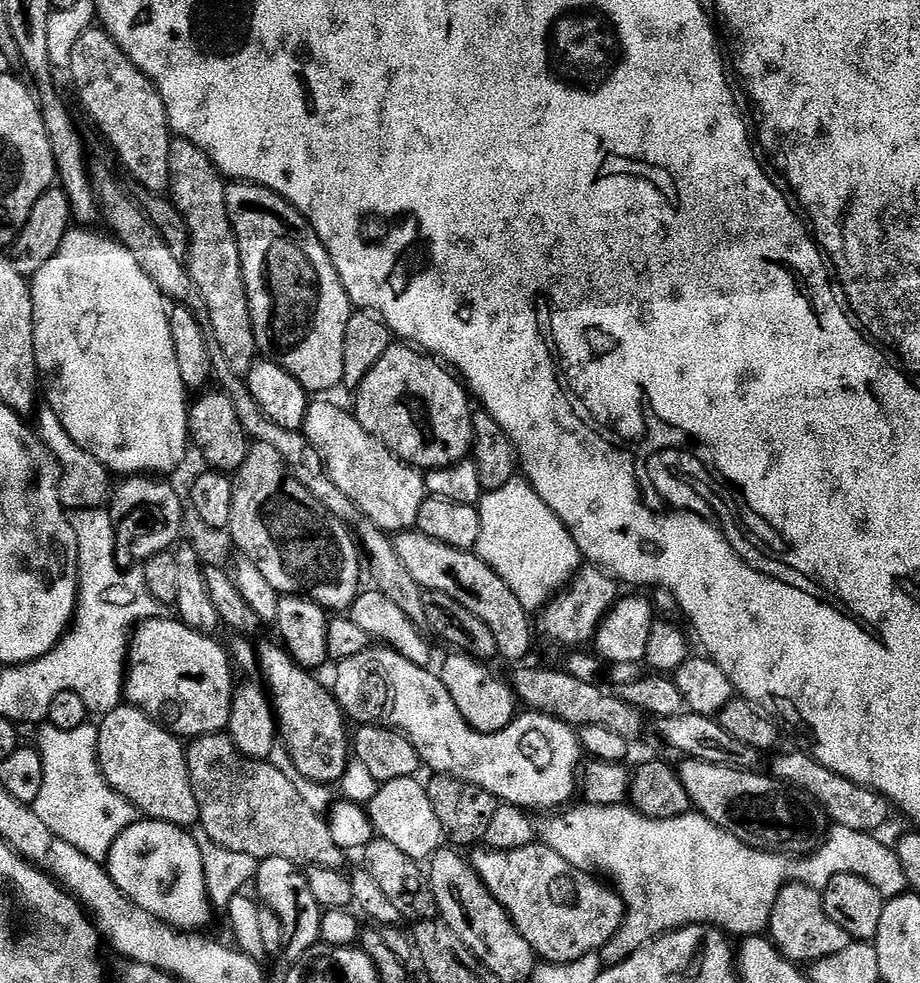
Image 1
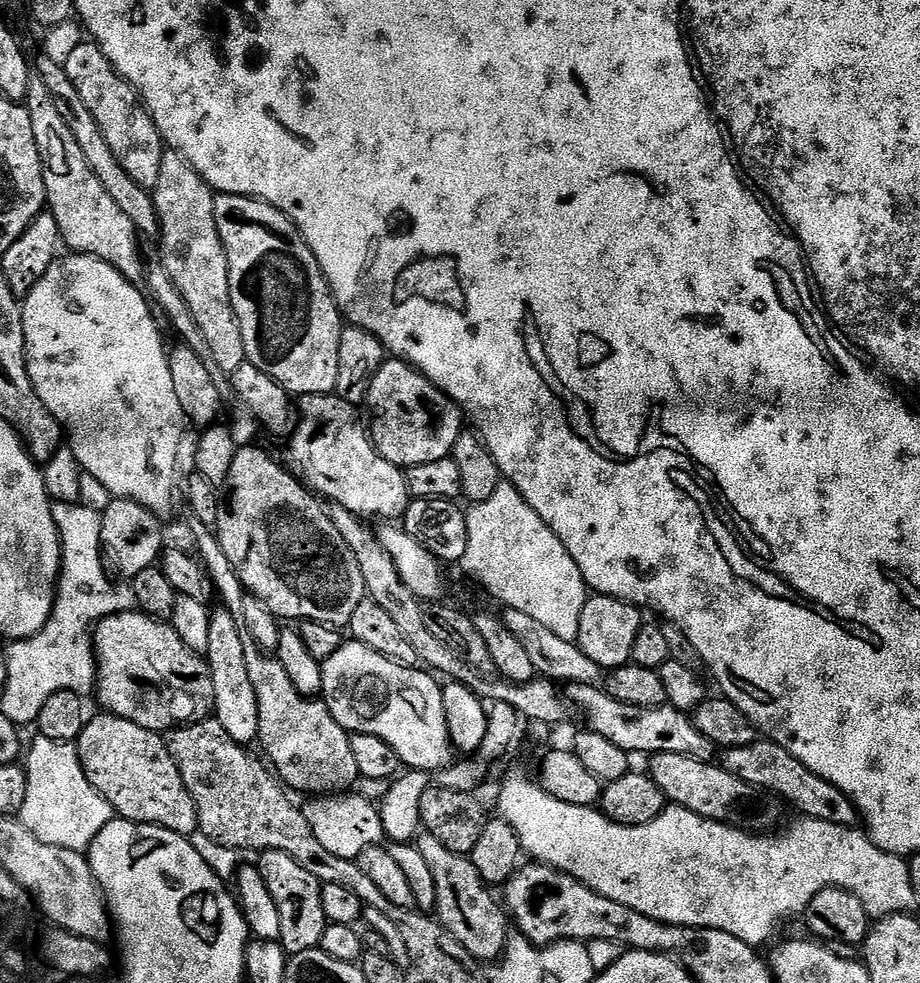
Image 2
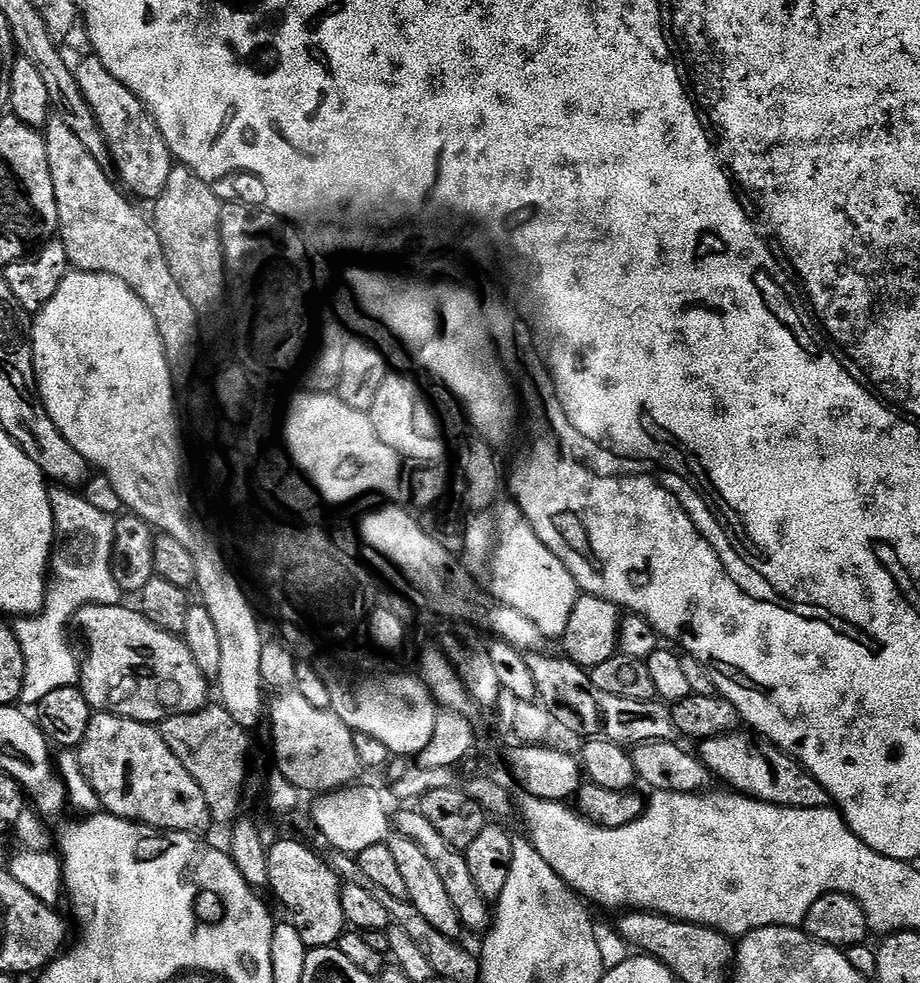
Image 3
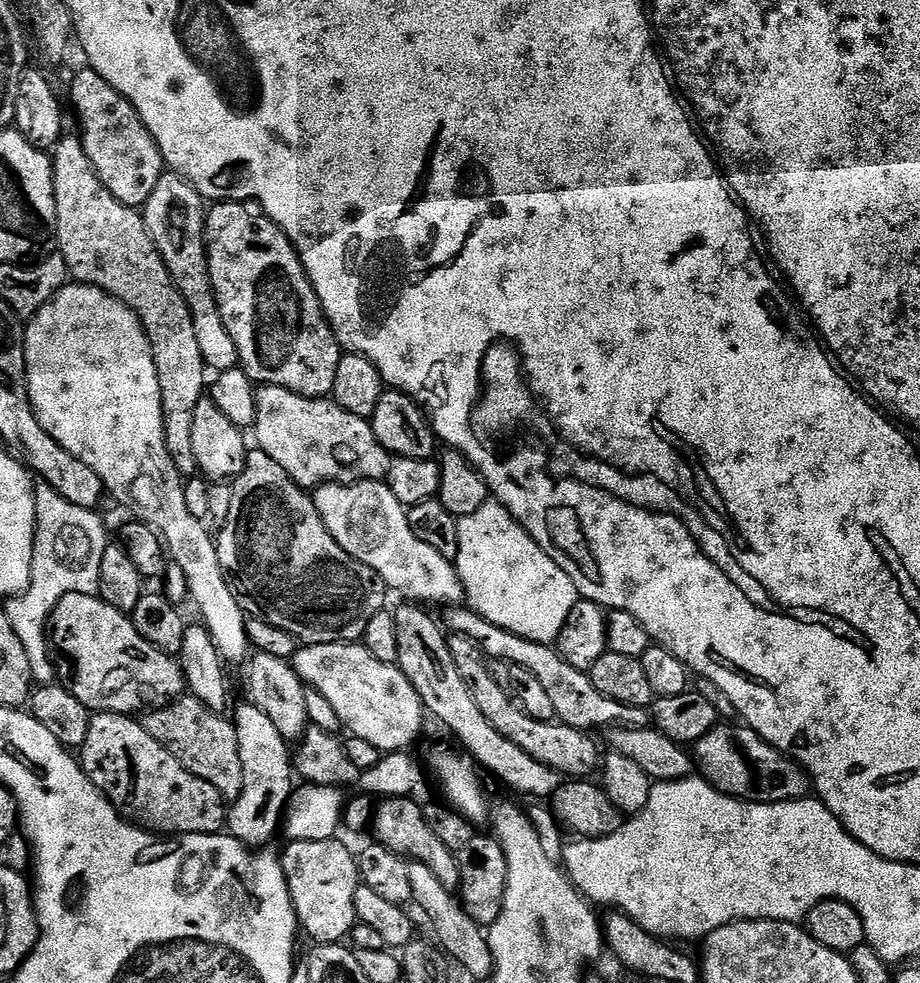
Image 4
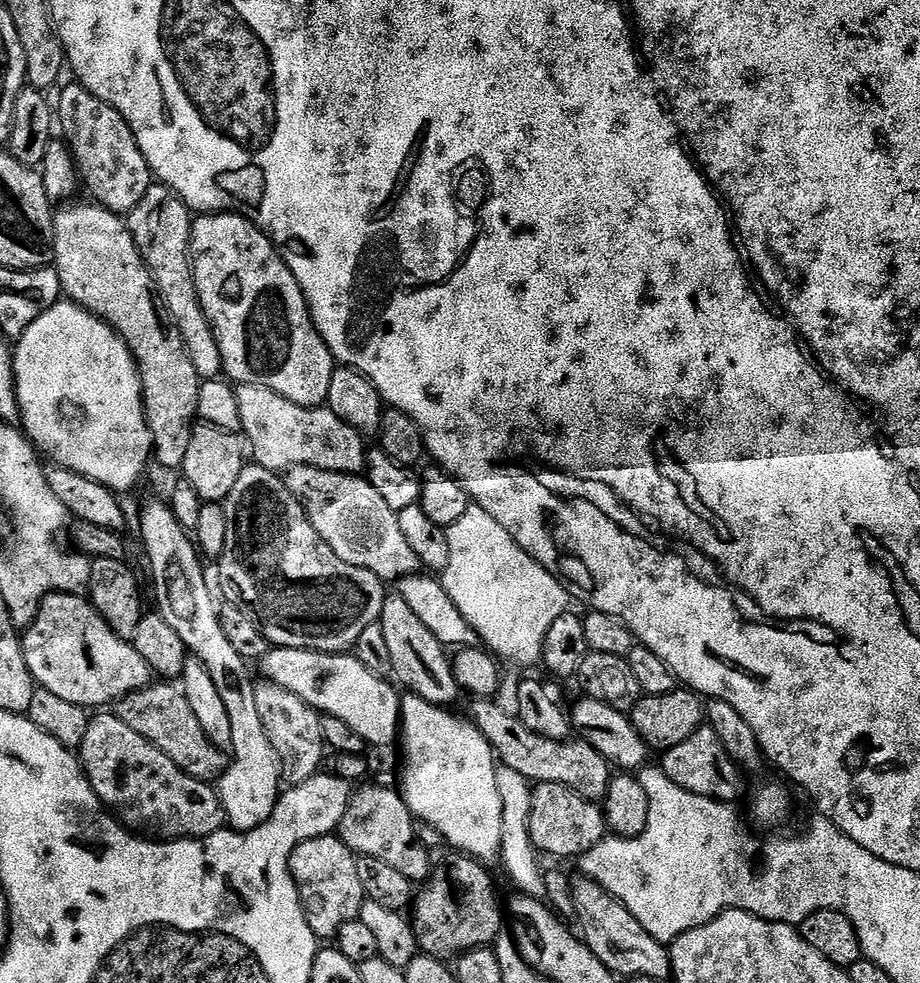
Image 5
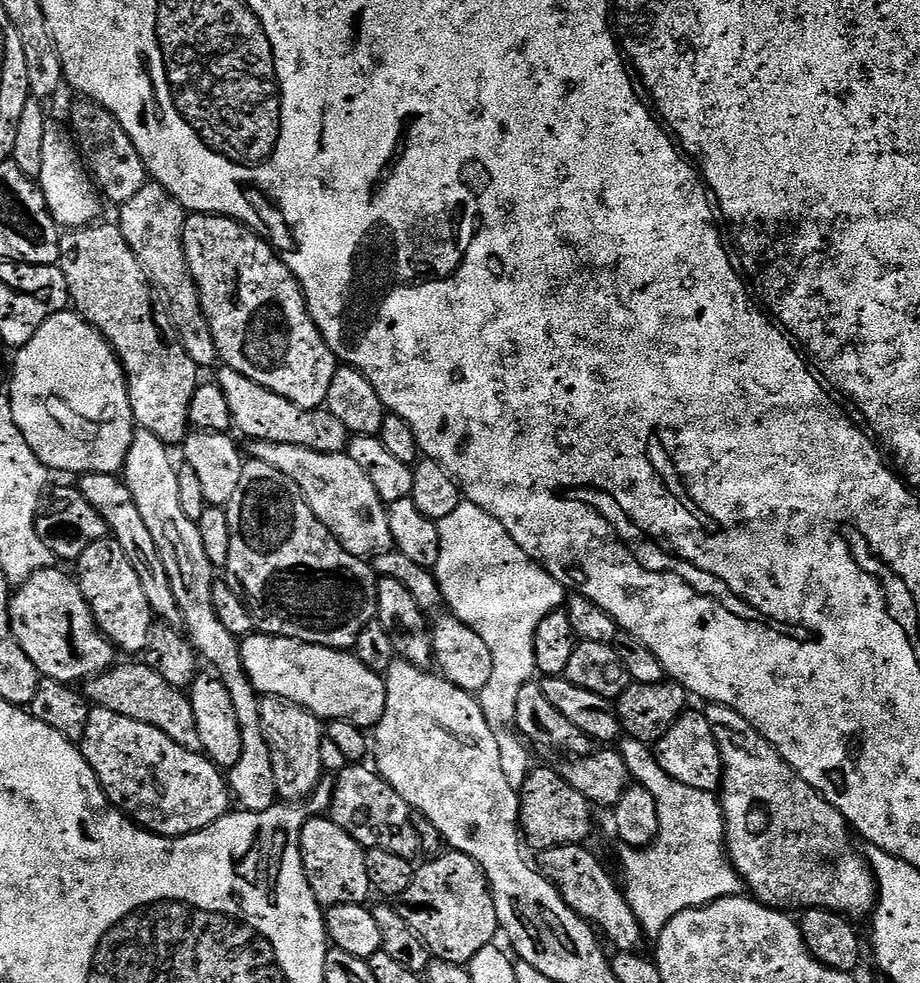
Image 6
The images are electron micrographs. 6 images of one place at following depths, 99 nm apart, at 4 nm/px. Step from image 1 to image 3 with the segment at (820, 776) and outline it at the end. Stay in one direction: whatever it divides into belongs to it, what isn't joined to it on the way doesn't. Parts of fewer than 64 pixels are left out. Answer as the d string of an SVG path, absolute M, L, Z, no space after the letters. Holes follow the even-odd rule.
M737 730L703 741L699 745L698 755L713 777L717 781L725 780L732 787L729 789L733 793L761 800L763 804L779 804L782 808L829 807L828 791L812 777L812 773L799 760L779 750L773 751L773 756L767 756L763 746L765 747L755 735Z

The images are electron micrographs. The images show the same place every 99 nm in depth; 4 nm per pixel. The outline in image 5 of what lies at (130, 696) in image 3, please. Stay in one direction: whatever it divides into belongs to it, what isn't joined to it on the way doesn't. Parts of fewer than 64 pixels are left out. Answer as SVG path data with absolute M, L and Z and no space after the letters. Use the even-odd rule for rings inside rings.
M76 592L45 596L31 621L28 636L26 632L26 648L34 660L36 655L37 665L44 664L44 668L33 667L32 678L37 685L92 710L95 704L108 706L111 700L119 702L128 693L145 688L154 673L135 643L131 639L123 640L92 600L80 596L83 595Z

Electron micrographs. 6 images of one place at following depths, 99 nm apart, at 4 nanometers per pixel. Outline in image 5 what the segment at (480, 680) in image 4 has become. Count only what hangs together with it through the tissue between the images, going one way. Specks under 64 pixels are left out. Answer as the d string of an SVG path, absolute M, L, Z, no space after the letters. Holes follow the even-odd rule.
M492 702L478 703L480 705L476 708L474 723L491 742L497 757L503 763L505 760L516 774L532 782L553 780L559 784L568 784L589 798L603 798L608 795L614 764L596 749L591 740L543 736L541 732L536 732L529 724L525 724L515 711L507 712L496 704L488 703Z

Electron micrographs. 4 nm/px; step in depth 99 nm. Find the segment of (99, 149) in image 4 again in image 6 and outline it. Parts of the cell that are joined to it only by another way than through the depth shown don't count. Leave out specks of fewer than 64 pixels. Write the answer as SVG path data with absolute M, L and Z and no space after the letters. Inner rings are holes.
M80 103L84 104L73 106L72 124L70 123L70 131L76 141L76 147L80 149L85 165L88 171L91 172L92 179L97 189L102 193L103 199L105 201L113 200L116 206L123 206L126 202L130 202L130 198L134 198L138 194L138 190L142 190L144 184L149 183L148 168L144 165L143 158L138 154L134 142L126 134L126 130L116 121L113 112L107 112L101 104Z

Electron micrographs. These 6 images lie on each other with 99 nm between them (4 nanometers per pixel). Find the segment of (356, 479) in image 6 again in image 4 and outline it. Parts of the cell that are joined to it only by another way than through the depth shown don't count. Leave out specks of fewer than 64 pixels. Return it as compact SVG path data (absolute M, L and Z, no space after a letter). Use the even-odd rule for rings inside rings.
M359 480L356 484L321 484L311 493L326 530L359 562L370 566L392 588L409 601L439 606L456 606L465 599L460 575L453 561L442 558L434 546L426 546L414 530L410 530L408 508L394 498L387 483Z

